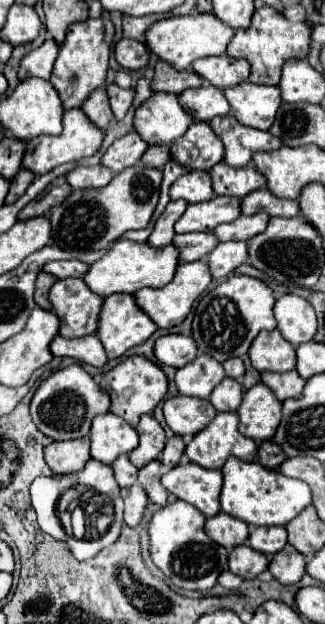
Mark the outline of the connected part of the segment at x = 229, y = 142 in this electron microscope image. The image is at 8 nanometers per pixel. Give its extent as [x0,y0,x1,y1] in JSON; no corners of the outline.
[209,114,281,168]

